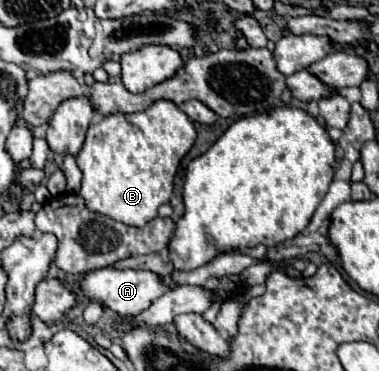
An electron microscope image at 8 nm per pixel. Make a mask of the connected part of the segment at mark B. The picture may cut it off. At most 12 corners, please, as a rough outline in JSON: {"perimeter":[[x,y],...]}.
{"perimeter":[[170,100],[90,124],[92,212],[142,228],[172,198],[194,124]]}

